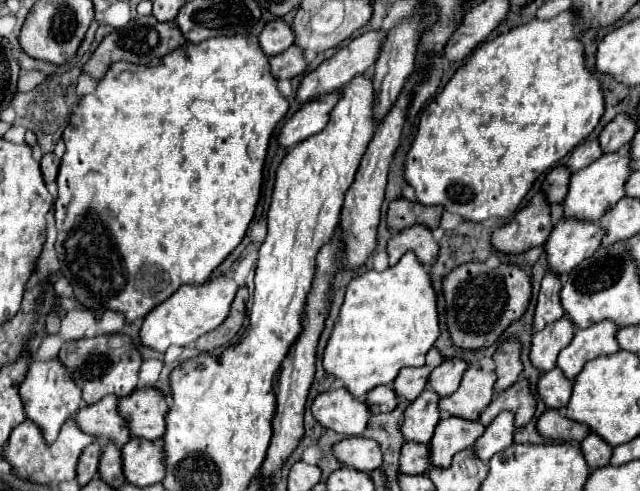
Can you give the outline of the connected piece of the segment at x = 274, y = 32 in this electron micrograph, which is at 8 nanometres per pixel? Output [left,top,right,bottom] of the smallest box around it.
[257,20,293,56]

